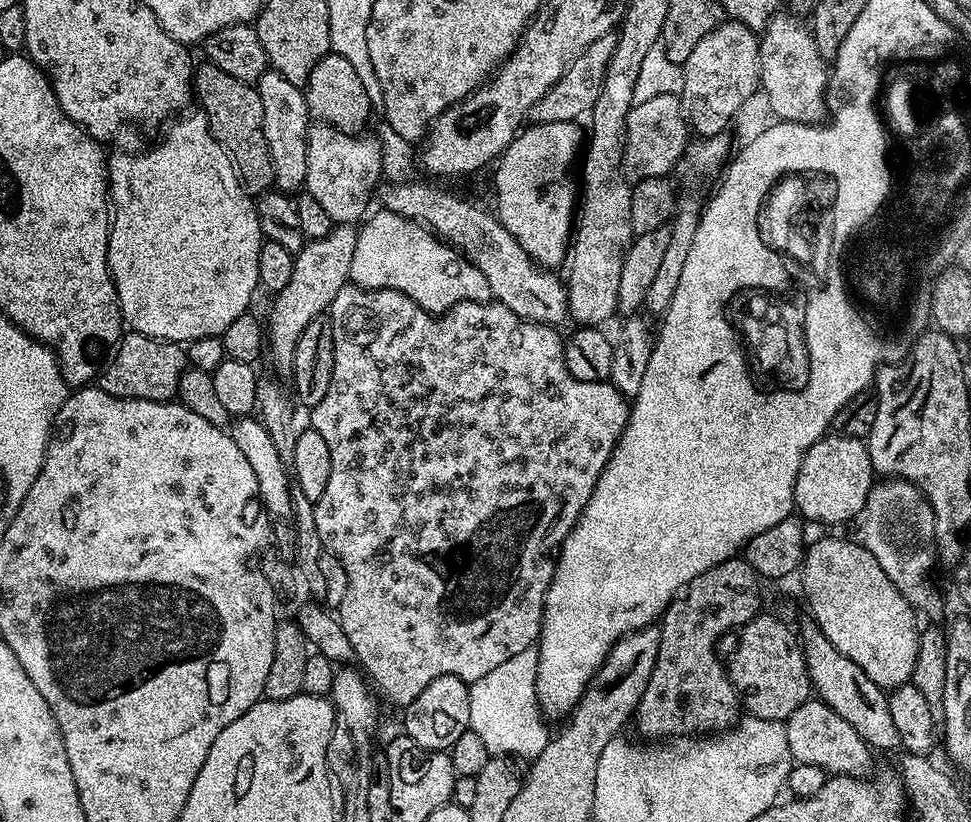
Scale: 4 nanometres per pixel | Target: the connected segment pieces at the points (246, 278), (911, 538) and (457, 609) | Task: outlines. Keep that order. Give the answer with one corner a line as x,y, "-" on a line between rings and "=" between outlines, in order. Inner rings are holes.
188,110
177,115
167,125
167,128
169,127
168,133
161,138
160,144
154,145
153,148
148,148
145,152
136,152
133,156
128,152
120,152
117,156
109,155
106,160
110,197
108,270
112,274
112,281
116,287
116,301
120,303
123,323
131,331
141,332
143,336
149,336
155,340
171,340
172,343
181,346
187,345
189,340
197,340
198,338
223,337
226,326
230,326
230,322
234,322
234,318
245,315
251,309
248,307
252,304
252,295
258,292
260,288
258,254
260,253
262,237
253,197
245,191
236,175
236,167
232,164
230,156
215,140
208,128
206,114
201,110
192,111
=
881,479
873,483
870,494
866,498
866,506
860,511
856,526
857,534
855,535
859,543
863,544
866,550
870,550
874,558
878,558
878,566
886,570
890,582
894,582
894,586
907,598
913,609
920,614
925,612
928,616
938,615
943,610
944,604
940,601
940,592
936,589
935,582
932,581
932,567
937,567
938,564
936,523
934,522
934,510
924,493
909,480
=
349,282
338,290
330,309
330,319
334,330
334,374
330,378
330,390
326,390
326,398
318,402
316,408
311,409
310,426
322,434
326,441
326,447
330,450
330,482
326,482
326,494
314,501
314,526
318,530
318,538
322,538
324,551
327,555
338,558
342,562
342,570
346,570
346,598
342,598
338,609
338,619
342,630
346,630
346,638
350,638
352,655
358,661
363,675
374,685
375,691
381,697
385,696
392,704
406,706
430,686
430,682
439,676
453,676
462,678
466,682
473,682
486,676
490,670
497,669
502,662
509,661
522,650
533,647
540,638
540,624
544,620
544,595
552,581
552,575
556,569
557,549
564,543
564,539
570,534
570,530
580,521
582,510
586,502
596,489
598,478
606,466
616,443
628,424
628,413
630,411
629,401
616,389
611,382
599,384
598,382
582,382
576,380
570,370
566,370
564,353
562,351
561,337
548,336
549,329
543,324
535,324
529,320
518,318
505,304
499,302
481,302
479,300
464,300
461,304
455,304
443,314
425,312
419,308
409,296
394,290
393,288
357,288

